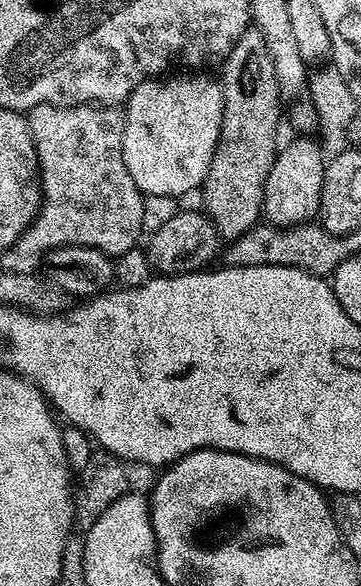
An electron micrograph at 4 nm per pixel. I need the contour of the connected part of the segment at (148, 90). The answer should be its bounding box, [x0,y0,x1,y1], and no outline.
[123,73,223,198]

